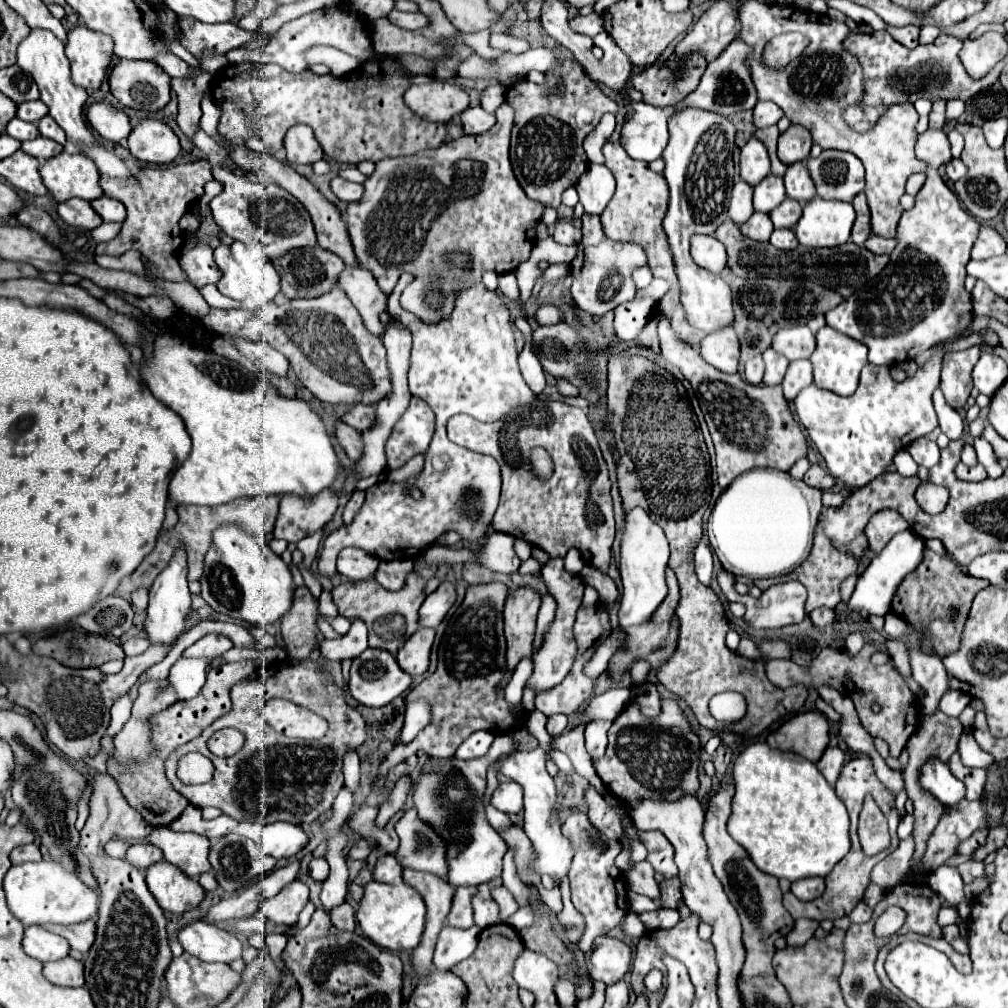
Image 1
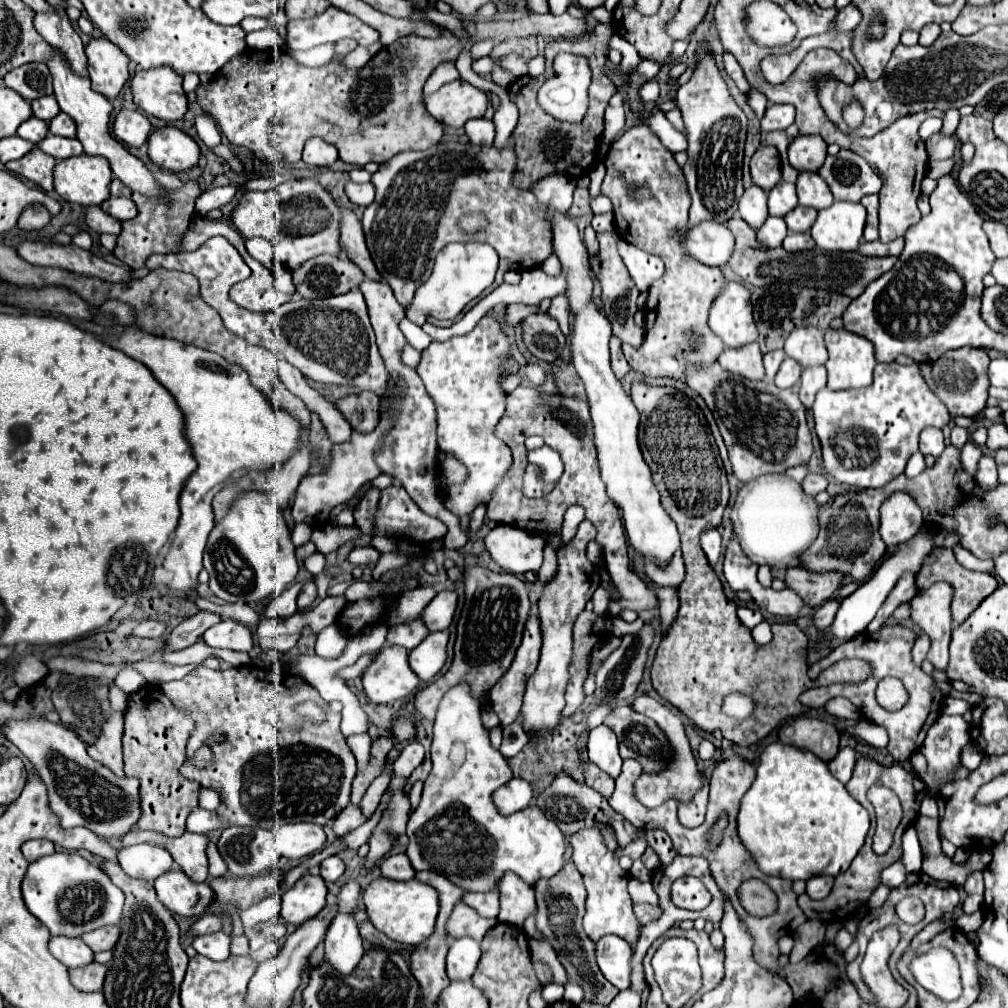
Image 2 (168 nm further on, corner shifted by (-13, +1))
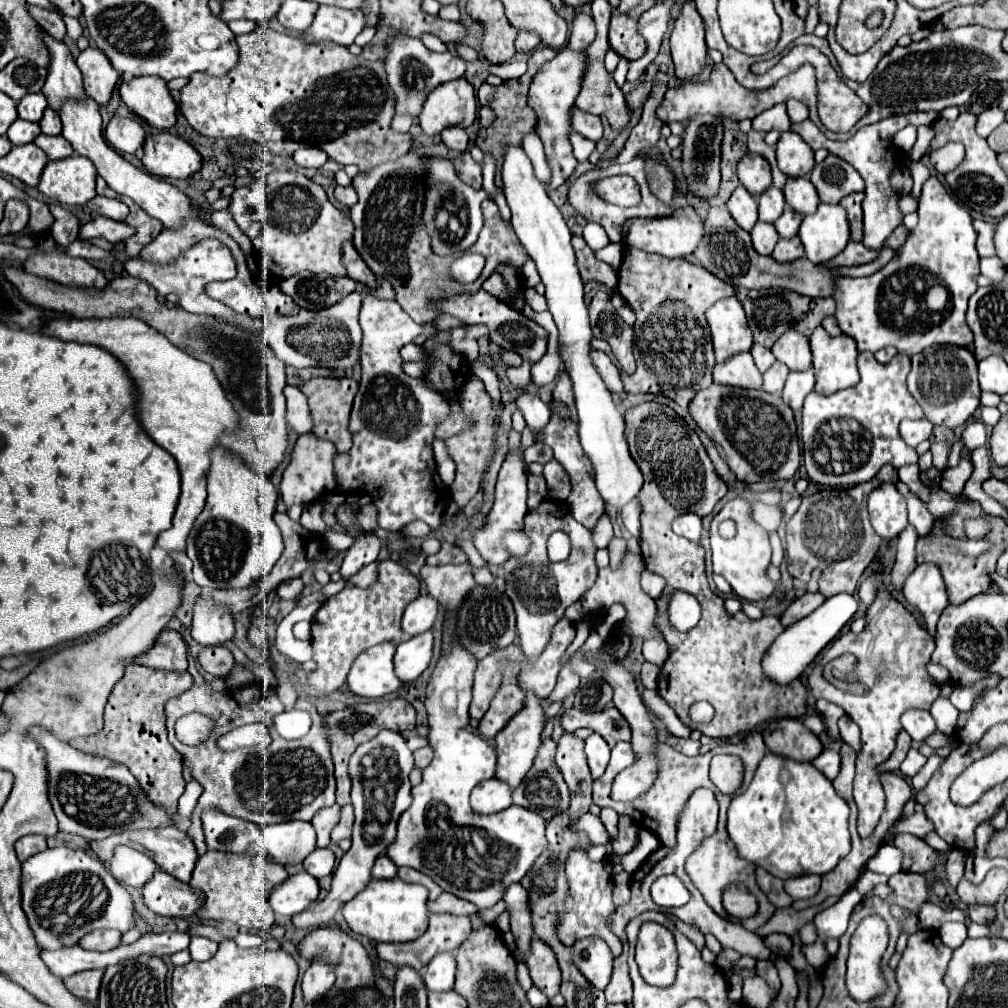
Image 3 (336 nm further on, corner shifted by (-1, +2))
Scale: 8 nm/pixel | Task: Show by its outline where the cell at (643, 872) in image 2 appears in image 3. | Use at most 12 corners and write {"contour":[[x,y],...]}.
{"contour":[[602,808],[600,818],[611,839],[618,833],[619,815]]}

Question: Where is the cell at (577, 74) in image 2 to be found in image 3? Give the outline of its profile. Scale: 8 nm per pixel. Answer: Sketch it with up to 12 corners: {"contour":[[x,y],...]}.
{"contour":[[579,13],[567,47],[529,87],[549,189],[577,167],[571,107],[587,71],[593,19]]}

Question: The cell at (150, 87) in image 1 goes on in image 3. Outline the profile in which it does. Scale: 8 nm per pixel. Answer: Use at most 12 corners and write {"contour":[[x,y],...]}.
{"contour":[[133,77],[121,101],[157,129],[177,121],[165,79]]}

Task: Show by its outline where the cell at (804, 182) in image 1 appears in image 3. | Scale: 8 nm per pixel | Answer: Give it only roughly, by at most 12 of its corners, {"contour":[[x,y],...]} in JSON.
{"contour":[[789,177],[783,193],[793,211],[811,215],[819,197],[807,177]]}

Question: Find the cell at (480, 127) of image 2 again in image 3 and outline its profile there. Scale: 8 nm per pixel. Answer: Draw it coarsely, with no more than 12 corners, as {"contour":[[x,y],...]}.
{"contour":[[447,127],[441,139],[453,151],[465,151],[469,135],[463,127]]}

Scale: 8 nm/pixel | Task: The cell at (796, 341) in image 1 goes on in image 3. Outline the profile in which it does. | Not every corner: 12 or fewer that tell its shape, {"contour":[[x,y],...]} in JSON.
{"contour":[[785,331],[771,347],[791,371],[811,367],[809,339]]}

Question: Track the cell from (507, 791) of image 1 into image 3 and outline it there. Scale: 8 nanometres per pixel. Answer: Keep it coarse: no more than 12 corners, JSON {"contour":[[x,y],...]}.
{"contour":[[487,779],[471,793],[475,813],[497,813],[511,805],[513,787]]}

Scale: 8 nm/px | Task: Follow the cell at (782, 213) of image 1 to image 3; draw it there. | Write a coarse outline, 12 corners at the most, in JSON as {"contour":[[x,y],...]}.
{"contour":[[785,207],[773,225],[781,237],[797,235],[801,221],[799,213]]}

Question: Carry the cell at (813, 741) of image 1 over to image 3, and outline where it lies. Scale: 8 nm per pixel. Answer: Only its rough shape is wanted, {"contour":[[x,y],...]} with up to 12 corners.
{"contour":[[799,719],[773,721],[763,731],[771,753],[813,761],[821,741]]}

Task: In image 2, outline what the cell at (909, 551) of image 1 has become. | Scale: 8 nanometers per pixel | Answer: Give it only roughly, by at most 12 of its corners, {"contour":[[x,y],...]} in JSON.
{"contour":[[933,536],[901,544],[841,600],[831,634],[851,640],[869,626],[903,572],[921,568]]}

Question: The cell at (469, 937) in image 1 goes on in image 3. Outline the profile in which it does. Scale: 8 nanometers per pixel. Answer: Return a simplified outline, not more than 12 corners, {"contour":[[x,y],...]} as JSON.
{"contour":[[455,951],[429,961],[423,981],[429,991],[449,991],[457,971]]}

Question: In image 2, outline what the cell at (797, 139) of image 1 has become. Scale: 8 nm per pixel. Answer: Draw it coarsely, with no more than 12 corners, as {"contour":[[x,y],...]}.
{"contour":[[797,136],[789,162],[797,172],[817,172],[827,156],[821,136]]}

